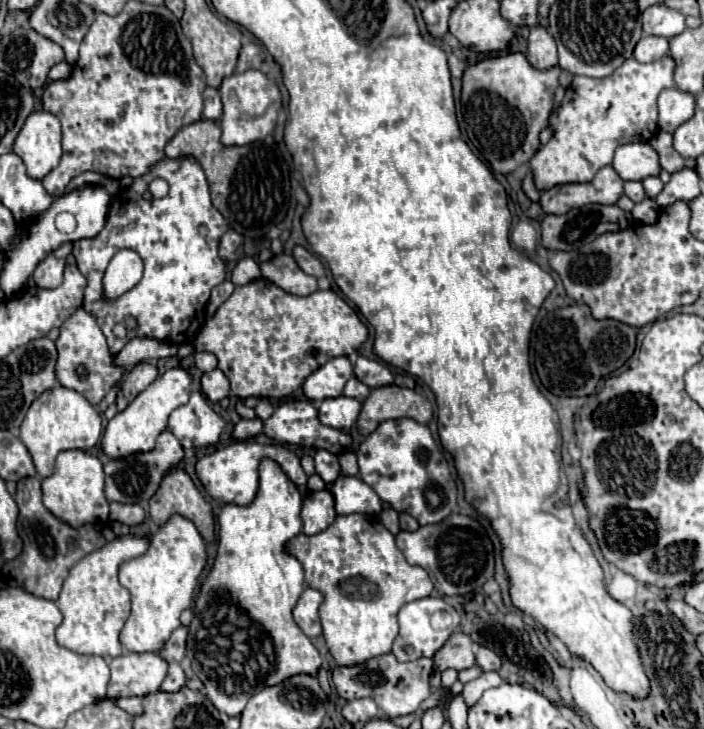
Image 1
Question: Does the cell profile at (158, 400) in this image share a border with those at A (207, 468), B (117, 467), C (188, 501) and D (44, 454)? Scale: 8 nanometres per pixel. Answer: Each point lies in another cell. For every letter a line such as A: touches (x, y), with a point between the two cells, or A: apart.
A: apart
B: touches (140, 451)
C: apart
D: touches (100, 435)

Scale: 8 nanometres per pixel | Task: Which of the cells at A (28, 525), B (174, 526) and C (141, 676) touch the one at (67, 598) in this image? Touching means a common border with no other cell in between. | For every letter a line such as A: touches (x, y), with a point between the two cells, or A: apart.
A: touches (77, 562)
B: touches (128, 591)
C: touches (115, 656)

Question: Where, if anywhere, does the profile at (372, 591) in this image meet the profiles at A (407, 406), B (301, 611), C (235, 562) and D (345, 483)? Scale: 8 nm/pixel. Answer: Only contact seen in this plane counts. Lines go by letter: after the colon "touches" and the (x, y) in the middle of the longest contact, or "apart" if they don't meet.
A: apart
B: touches (319, 606)
C: touches (296, 557)
D: touches (358, 513)

